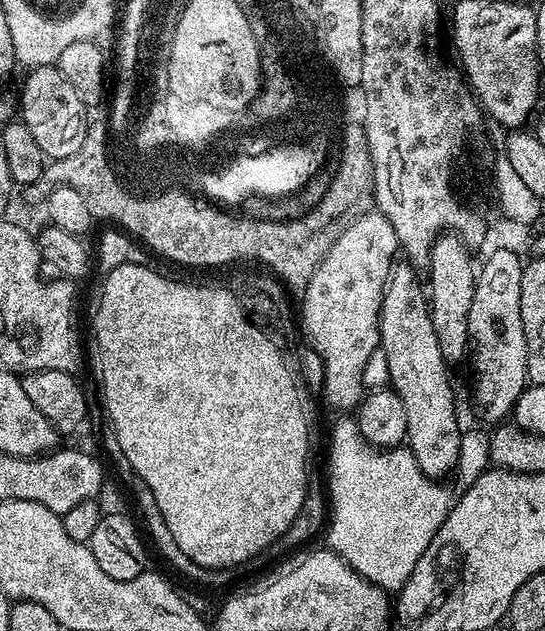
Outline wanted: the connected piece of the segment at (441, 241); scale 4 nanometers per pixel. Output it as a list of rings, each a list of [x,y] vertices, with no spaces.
[[[445,232],[436,238],[430,252],[430,285],[428,281],[428,304],[432,327],[436,331],[436,343],[440,343],[440,355],[447,366],[455,367],[467,360],[470,336],[468,335],[468,310],[472,308],[476,261],[470,258],[471,250],[456,233]]]

